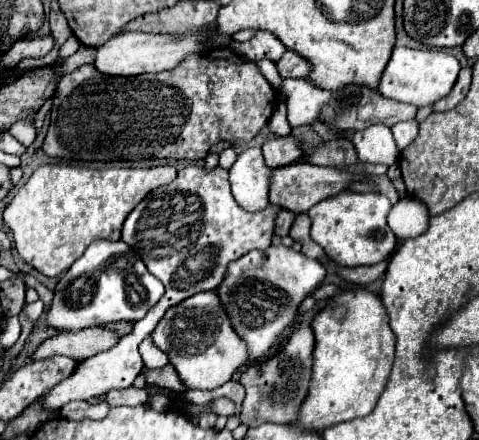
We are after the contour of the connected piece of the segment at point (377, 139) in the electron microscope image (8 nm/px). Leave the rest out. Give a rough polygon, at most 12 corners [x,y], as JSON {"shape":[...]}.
{"shape":[[378,123],[351,141],[362,163],[398,163],[390,127]]}

